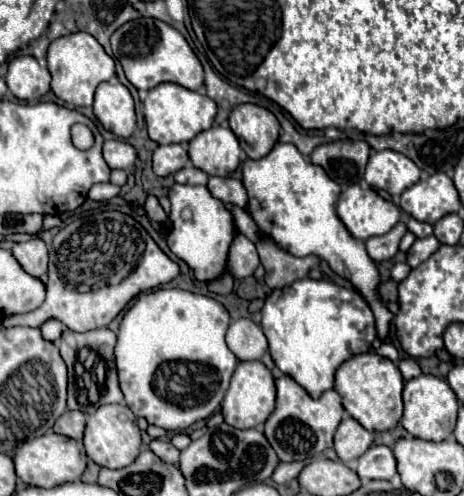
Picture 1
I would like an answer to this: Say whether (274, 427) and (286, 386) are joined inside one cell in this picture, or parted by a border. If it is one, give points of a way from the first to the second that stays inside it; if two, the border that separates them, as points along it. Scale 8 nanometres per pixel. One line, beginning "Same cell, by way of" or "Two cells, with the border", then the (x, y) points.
Same cell, by way of (288, 408)

